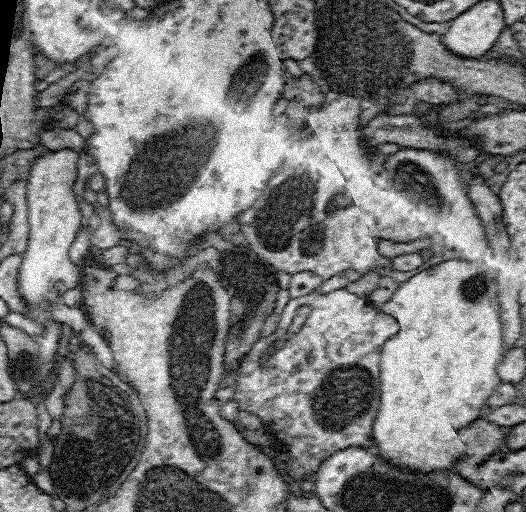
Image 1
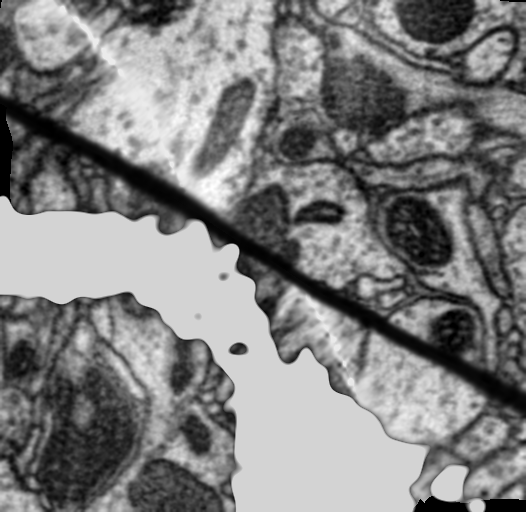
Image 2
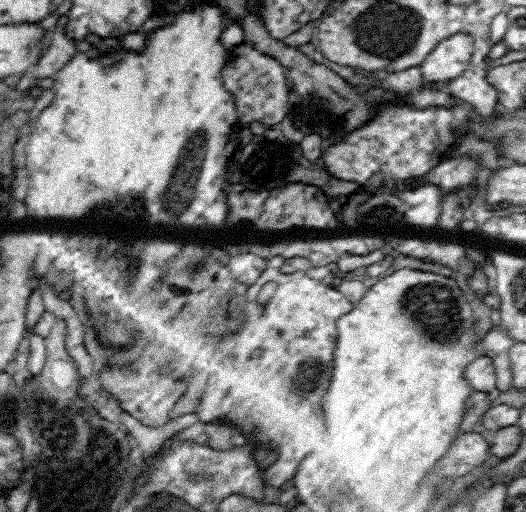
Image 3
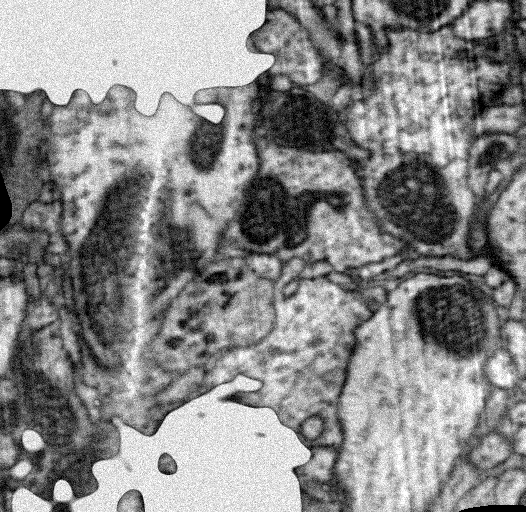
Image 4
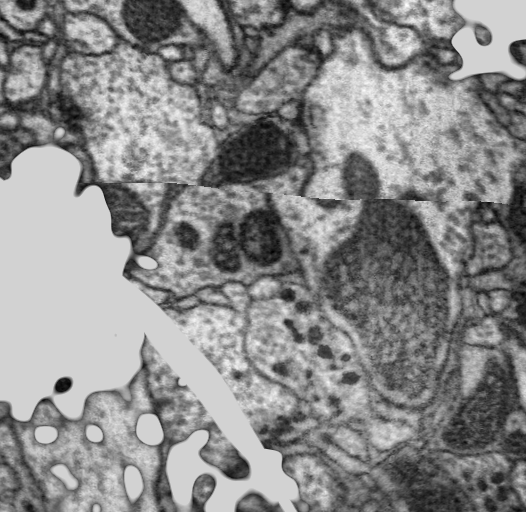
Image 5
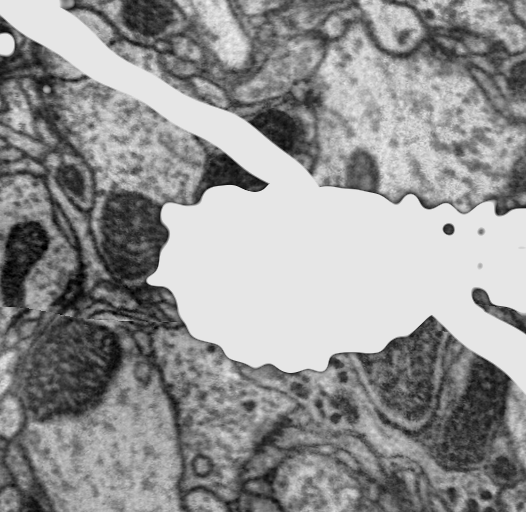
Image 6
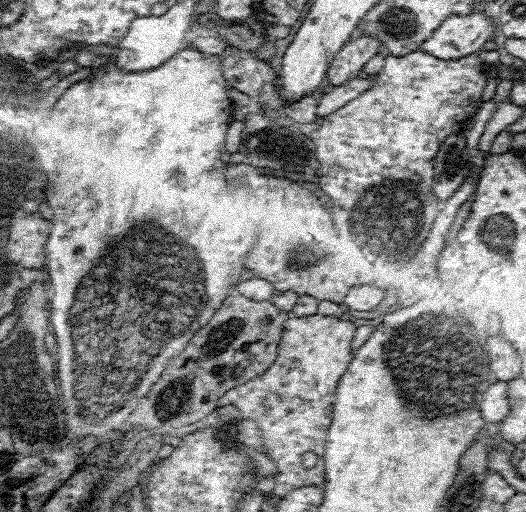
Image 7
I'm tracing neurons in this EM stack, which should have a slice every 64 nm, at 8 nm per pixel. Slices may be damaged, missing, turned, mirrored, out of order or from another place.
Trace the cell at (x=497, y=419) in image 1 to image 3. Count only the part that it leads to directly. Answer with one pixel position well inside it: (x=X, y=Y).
(x=502, y=416)

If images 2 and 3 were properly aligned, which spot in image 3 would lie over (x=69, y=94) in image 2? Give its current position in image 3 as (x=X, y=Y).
(x=22, y=120)

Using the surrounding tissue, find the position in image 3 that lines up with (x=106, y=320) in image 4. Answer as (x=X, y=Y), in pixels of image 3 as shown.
(x=106, y=322)

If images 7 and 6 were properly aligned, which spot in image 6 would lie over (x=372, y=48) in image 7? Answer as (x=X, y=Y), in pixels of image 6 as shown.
(x=167, y=42)

